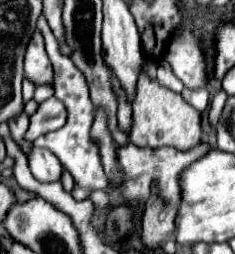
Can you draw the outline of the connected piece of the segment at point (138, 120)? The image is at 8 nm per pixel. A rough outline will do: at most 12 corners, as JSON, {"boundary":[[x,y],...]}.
{"boundary":[[141,73],[129,139],[193,149],[201,113]]}

